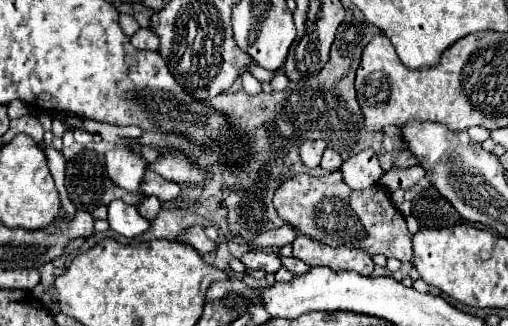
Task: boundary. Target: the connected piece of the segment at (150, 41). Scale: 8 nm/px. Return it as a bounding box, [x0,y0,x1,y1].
[130,29,158,51]

